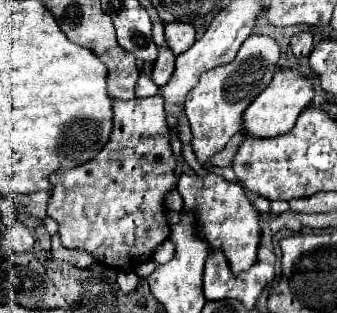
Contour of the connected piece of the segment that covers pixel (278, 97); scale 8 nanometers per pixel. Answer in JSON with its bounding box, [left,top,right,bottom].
[244,70,314,138]

